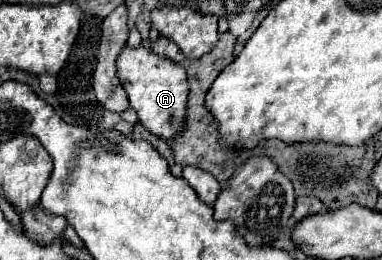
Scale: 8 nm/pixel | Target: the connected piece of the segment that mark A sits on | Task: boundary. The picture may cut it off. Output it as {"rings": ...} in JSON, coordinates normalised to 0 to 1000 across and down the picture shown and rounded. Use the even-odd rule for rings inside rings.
{"rings":[[[325,181],[309,219],[309,296],[325,319],[325,342],[340,381],[340,412],[361,435],[361,465],[429,542],[461,535],[487,473],[487,404],[492,404],[492,296],[487,265],[435,219],[408,212],[398,188]]]}

